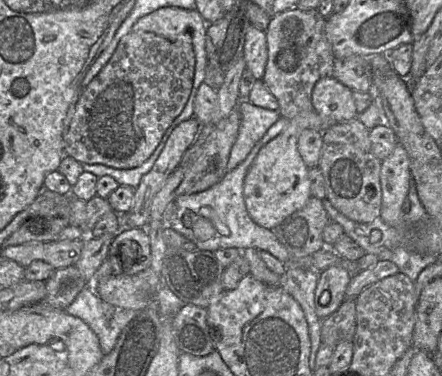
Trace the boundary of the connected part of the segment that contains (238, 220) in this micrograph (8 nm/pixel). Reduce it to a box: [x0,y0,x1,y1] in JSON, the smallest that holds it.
[167,116,290,263]

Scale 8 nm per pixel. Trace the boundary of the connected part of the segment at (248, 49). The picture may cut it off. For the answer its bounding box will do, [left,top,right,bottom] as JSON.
[243,25,268,79]

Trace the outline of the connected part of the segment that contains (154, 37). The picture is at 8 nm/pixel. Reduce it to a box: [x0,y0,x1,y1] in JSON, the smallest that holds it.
[63,31,196,169]

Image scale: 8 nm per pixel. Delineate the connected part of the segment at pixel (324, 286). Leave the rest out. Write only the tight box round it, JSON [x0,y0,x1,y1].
[315,265,352,320]

